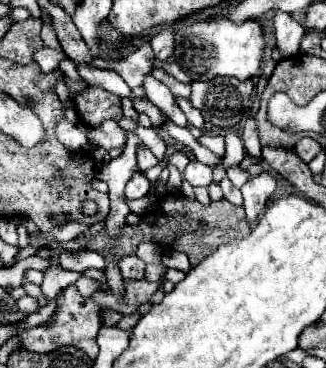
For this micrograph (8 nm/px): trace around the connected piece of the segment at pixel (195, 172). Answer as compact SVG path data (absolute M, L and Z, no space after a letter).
M192 159L190 161L190 165L186 167L186 171L184 171L184 179L190 183L190 185L194 185L194 187L208 187L214 179L212 179L212 167L210 165L204 165L204 163L200 163L200 161L196 161L196 159Z

